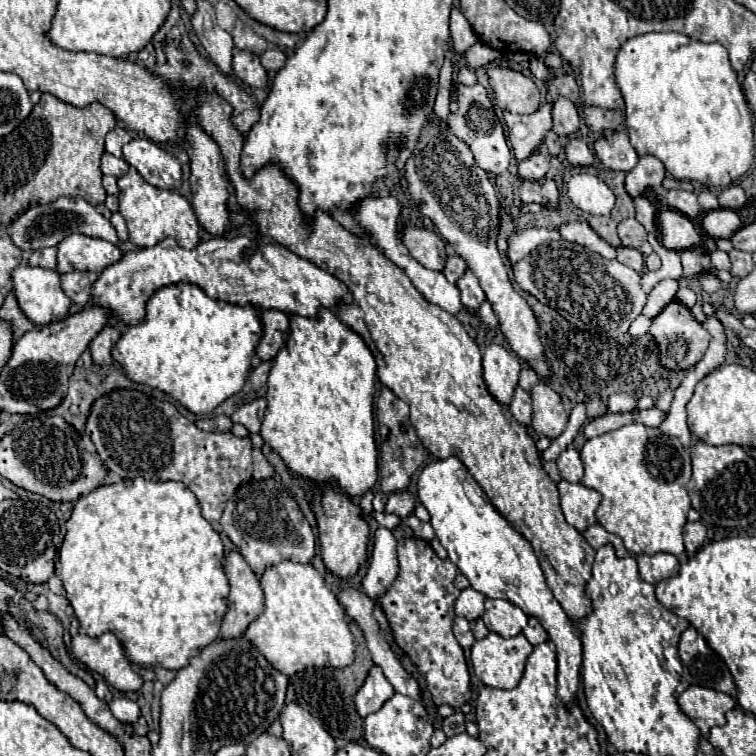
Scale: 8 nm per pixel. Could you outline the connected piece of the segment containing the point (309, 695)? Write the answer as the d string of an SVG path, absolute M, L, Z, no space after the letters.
M349 622L349 628L355 636L355 660L351 666L347 668L307 668L301 674L293 676L293 684L295 684L295 696L297 700L301 702L301 706L305 706L315 718L323 720L325 724L325 730L329 730L329 734L335 738L335 740L345 740L345 742L359 742L363 736L363 730L361 730L361 716L355 712L355 704L353 704L353 696L355 692L363 686L369 670L373 668L373 660L369 658L369 650L365 646L365 636L361 634L361 628L355 624L355 622Z

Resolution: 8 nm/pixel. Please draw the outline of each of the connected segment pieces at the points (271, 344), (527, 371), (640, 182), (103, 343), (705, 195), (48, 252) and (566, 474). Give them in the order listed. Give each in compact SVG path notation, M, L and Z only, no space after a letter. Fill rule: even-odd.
M265 310L265 312L261 312L261 324L263 324L263 336L261 336L255 352L263 362L267 362L277 356L279 348L287 340L289 316L279 310Z
M523 368L521 374L519 374L519 386L521 386L523 390L527 390L527 392L529 392L539 380L541 380L541 378L539 378L539 374L537 374L533 368Z
M641 156L637 166L627 172L625 188L631 196L639 196L645 188L661 186L665 178L665 166L655 156Z
M107 324L89 344L89 350L93 354L93 362L97 362L99 366L111 366L113 364L113 356L111 356L111 346L119 340L121 332L117 330L117 326Z
M703 190L699 194L699 204L701 204L701 212L709 212L713 208L719 208L719 202L717 202L717 196L709 190Z
M39 248L31 254L29 258L29 264L31 266L39 266L39 268L55 268L55 254L57 254L57 248Z
M567 448L565 452L561 452L561 456L557 458L557 466L561 472L561 478L567 482L581 482L583 478L583 464L579 460L579 452L575 448Z

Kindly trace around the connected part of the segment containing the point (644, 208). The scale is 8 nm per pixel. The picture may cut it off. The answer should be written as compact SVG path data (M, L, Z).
M635 198L635 210L637 210L637 220L647 228L647 232L651 234L657 234L657 222L655 222L655 206L645 198Z

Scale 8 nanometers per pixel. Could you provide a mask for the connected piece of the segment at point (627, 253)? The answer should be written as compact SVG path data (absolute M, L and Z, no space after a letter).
M619 246L617 248L617 260L629 268L633 268L635 272L641 272L643 270L643 254L635 248L625 248L625 246Z

